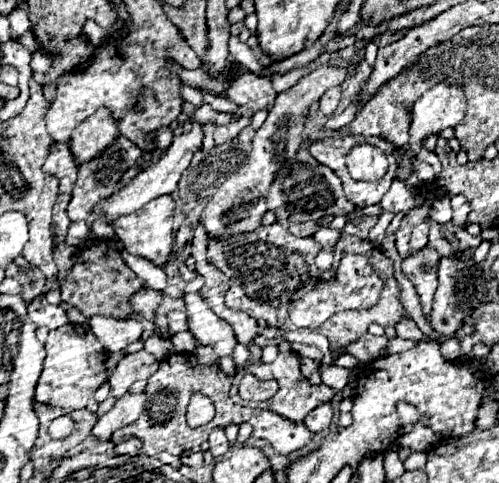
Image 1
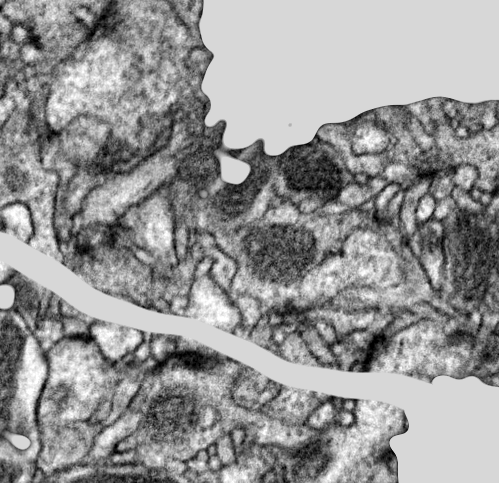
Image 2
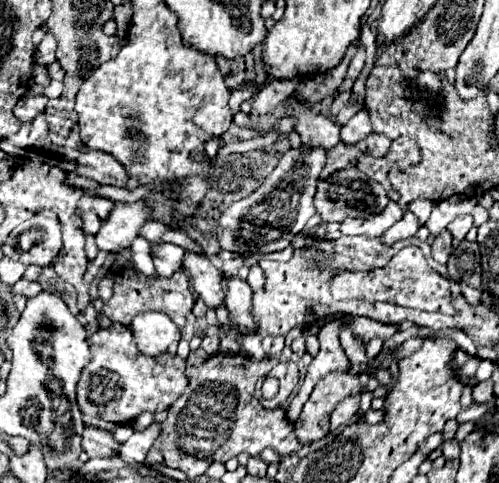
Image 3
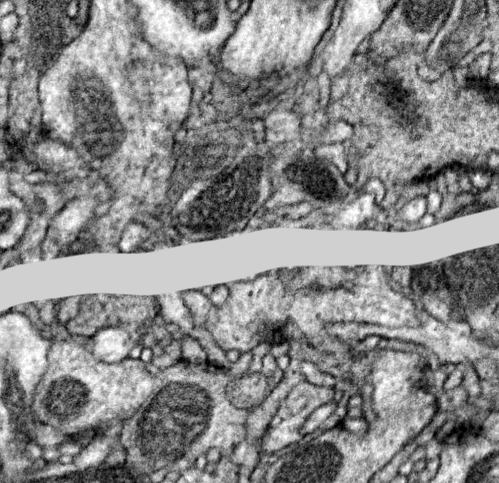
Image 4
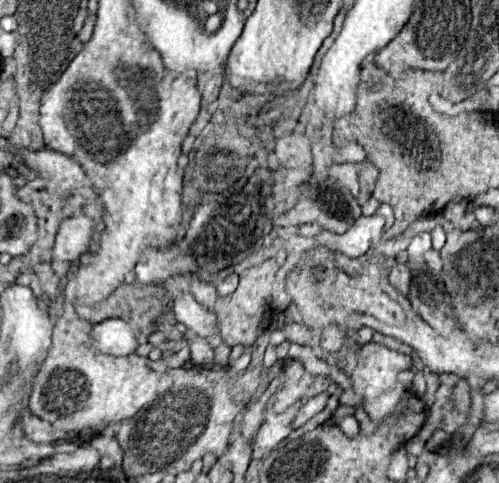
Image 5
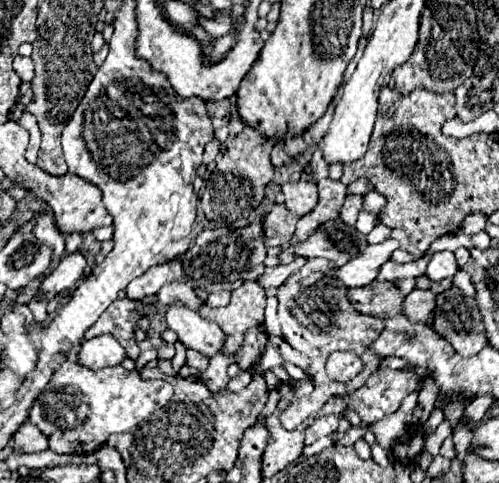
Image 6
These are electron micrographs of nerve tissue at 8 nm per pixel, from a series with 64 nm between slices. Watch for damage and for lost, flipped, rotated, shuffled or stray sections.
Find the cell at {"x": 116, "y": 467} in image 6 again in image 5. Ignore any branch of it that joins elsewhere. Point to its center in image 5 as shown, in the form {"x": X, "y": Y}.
{"x": 105, "y": 441}

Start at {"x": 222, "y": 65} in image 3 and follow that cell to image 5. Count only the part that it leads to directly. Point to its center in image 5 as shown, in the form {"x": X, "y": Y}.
{"x": 209, "y": 83}

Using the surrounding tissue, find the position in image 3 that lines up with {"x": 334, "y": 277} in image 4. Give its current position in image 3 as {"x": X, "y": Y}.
{"x": 370, "y": 259}

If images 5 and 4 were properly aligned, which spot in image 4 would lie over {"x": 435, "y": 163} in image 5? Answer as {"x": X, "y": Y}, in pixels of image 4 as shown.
{"x": 425, "y": 131}

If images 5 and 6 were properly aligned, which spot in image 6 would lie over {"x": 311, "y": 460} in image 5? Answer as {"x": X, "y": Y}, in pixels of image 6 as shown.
{"x": 326, "y": 477}

